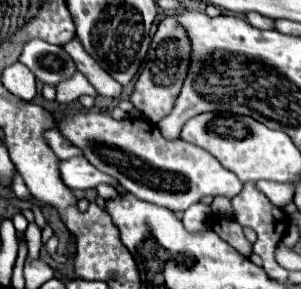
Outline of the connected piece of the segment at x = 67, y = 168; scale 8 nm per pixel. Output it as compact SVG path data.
M75 156L71 160L61 160L59 162L59 176L65 186L71 190L87 190L95 188L97 184L117 184L111 180L111 176L105 176L99 172L93 164L87 164L83 156Z

